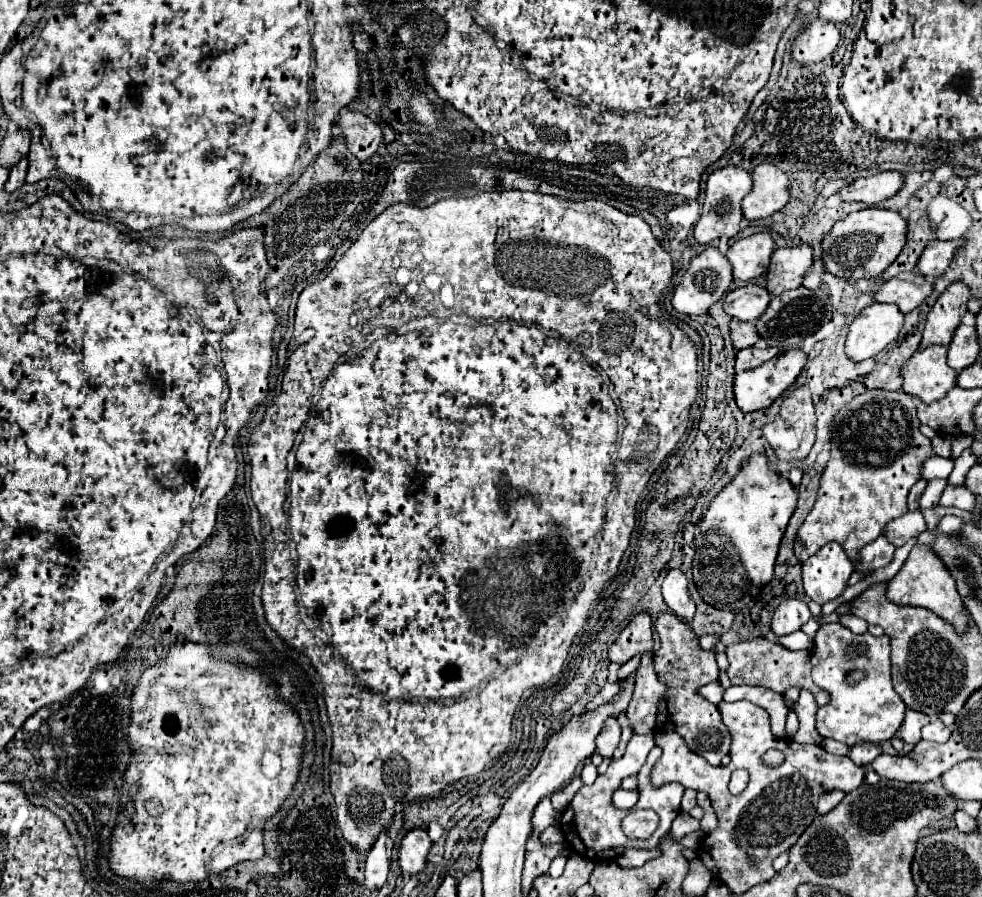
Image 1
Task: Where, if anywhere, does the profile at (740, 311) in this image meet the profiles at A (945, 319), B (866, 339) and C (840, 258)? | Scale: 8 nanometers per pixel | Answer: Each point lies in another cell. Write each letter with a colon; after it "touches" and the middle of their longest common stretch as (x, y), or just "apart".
A: apart
B: apart
C: apart

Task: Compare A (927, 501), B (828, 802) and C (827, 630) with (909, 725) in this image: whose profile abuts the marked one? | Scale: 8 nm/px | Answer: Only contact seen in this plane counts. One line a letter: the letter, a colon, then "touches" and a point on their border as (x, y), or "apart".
A: apart
B: apart
C: touches (902, 721)

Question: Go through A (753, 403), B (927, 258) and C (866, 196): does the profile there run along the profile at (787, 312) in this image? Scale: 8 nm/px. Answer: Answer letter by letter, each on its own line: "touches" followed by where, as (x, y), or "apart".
A: touches (792, 348)
B: apart
C: apart

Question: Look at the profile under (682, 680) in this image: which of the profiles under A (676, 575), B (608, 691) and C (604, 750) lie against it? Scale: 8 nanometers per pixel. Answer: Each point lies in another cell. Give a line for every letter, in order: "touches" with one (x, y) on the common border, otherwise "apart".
A: touches (678, 616)
B: apart
C: apart

